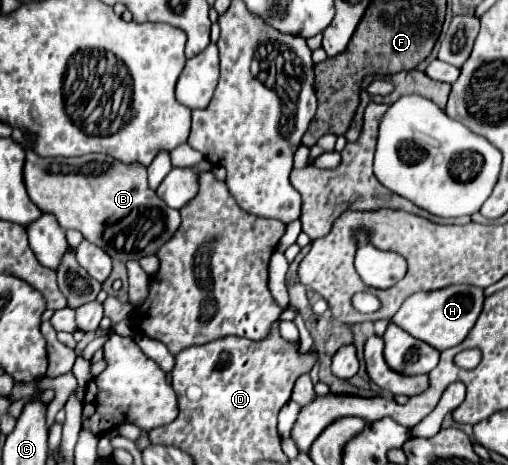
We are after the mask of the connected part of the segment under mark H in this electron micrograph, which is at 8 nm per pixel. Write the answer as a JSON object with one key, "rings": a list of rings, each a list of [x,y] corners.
{"rings":[[[467,283],[447,285],[443,289],[435,289],[429,293],[415,293],[395,313],[395,325],[405,329],[409,335],[429,343],[431,347],[443,351],[459,345],[467,337],[467,333],[473,329],[483,309],[483,301],[485,301],[485,291],[481,287]]]}

